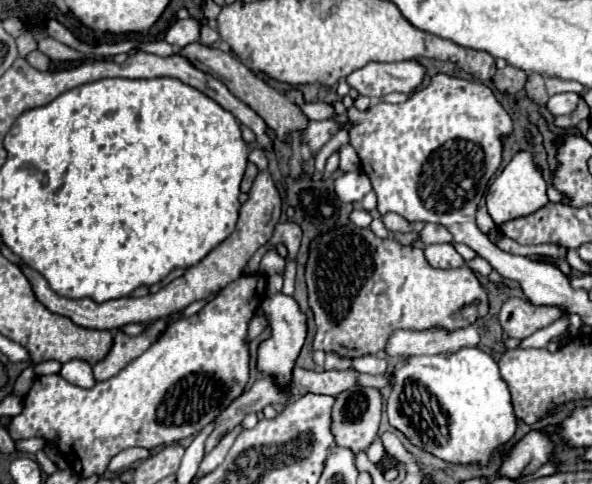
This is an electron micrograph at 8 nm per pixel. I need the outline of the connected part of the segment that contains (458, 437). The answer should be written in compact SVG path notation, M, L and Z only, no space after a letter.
M460 349L456 355L452 357L442 357L442 355L414 355L414 357L408 357L402 365L398 365L394 369L394 381L392 381L392 393L388 397L388 419L390 419L390 425L400 429L408 439L410 443L414 443L416 447L448 461L448 463L458 463L458 465L480 465L480 467L486 467L490 465L492 461L492 453L500 447L500 445L506 445L514 433L516 433L516 415L514 415L514 407L512 407L512 397L510 397L510 391L508 391L508 383L504 383L502 375L500 375L500 369L498 369L498 363L484 351L480 349Z

